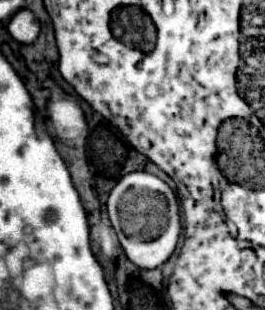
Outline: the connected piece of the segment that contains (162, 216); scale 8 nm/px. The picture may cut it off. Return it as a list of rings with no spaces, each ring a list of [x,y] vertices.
[[[141,171],[127,173],[111,189],[107,199],[107,213],[127,259],[139,269],[157,269],[175,251],[181,233],[179,205],[173,189],[159,177]]]

